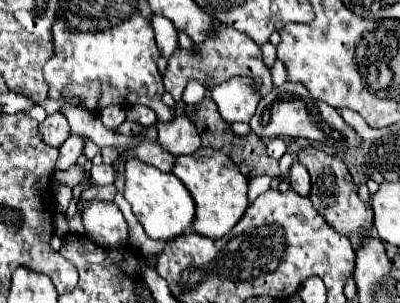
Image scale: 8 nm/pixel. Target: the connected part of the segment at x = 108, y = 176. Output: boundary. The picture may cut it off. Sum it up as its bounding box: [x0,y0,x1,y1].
[92,166,114,184]

